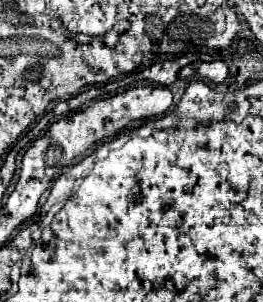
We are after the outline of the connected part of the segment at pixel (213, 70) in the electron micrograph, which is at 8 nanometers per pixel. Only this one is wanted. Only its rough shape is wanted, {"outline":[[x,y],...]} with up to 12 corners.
{"outline":[[221,60],[197,62],[199,76],[223,84],[227,64]]}

